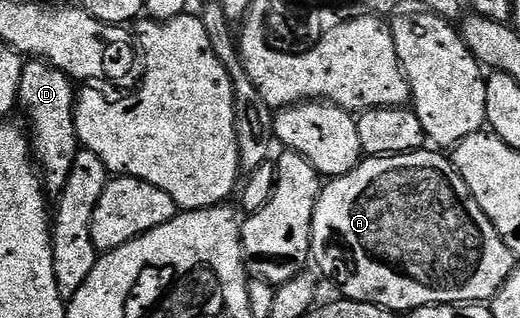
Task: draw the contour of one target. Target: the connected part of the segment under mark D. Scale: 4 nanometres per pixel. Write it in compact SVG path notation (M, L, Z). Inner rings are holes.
M29 61L24 64L21 80L18 85L18 100L20 110L25 110L29 118L27 131L31 136L33 158L39 164L43 172L43 182L50 192L60 193L67 185L67 177L71 173L71 167L75 165L75 157L79 150L77 142L77 130L75 129L75 117L73 111L77 107L78 92L75 90L74 80L64 75L57 67L51 66L44 61Z

